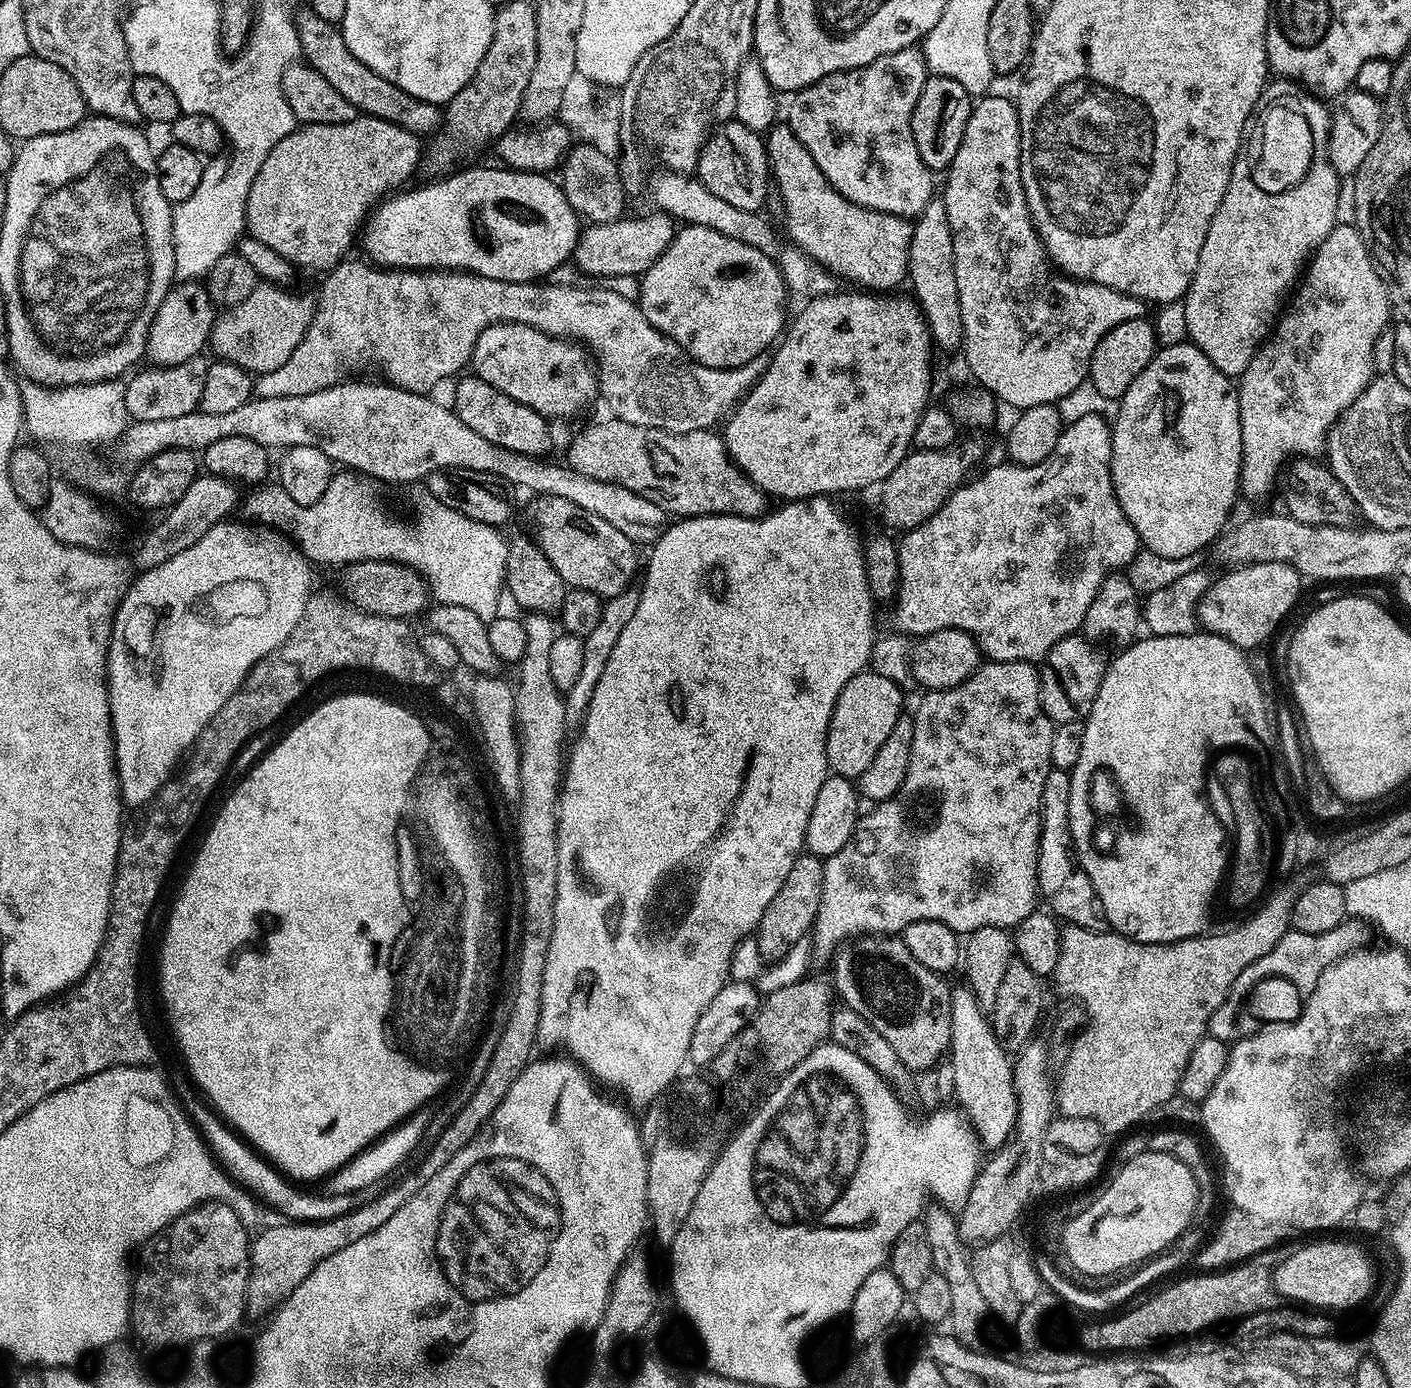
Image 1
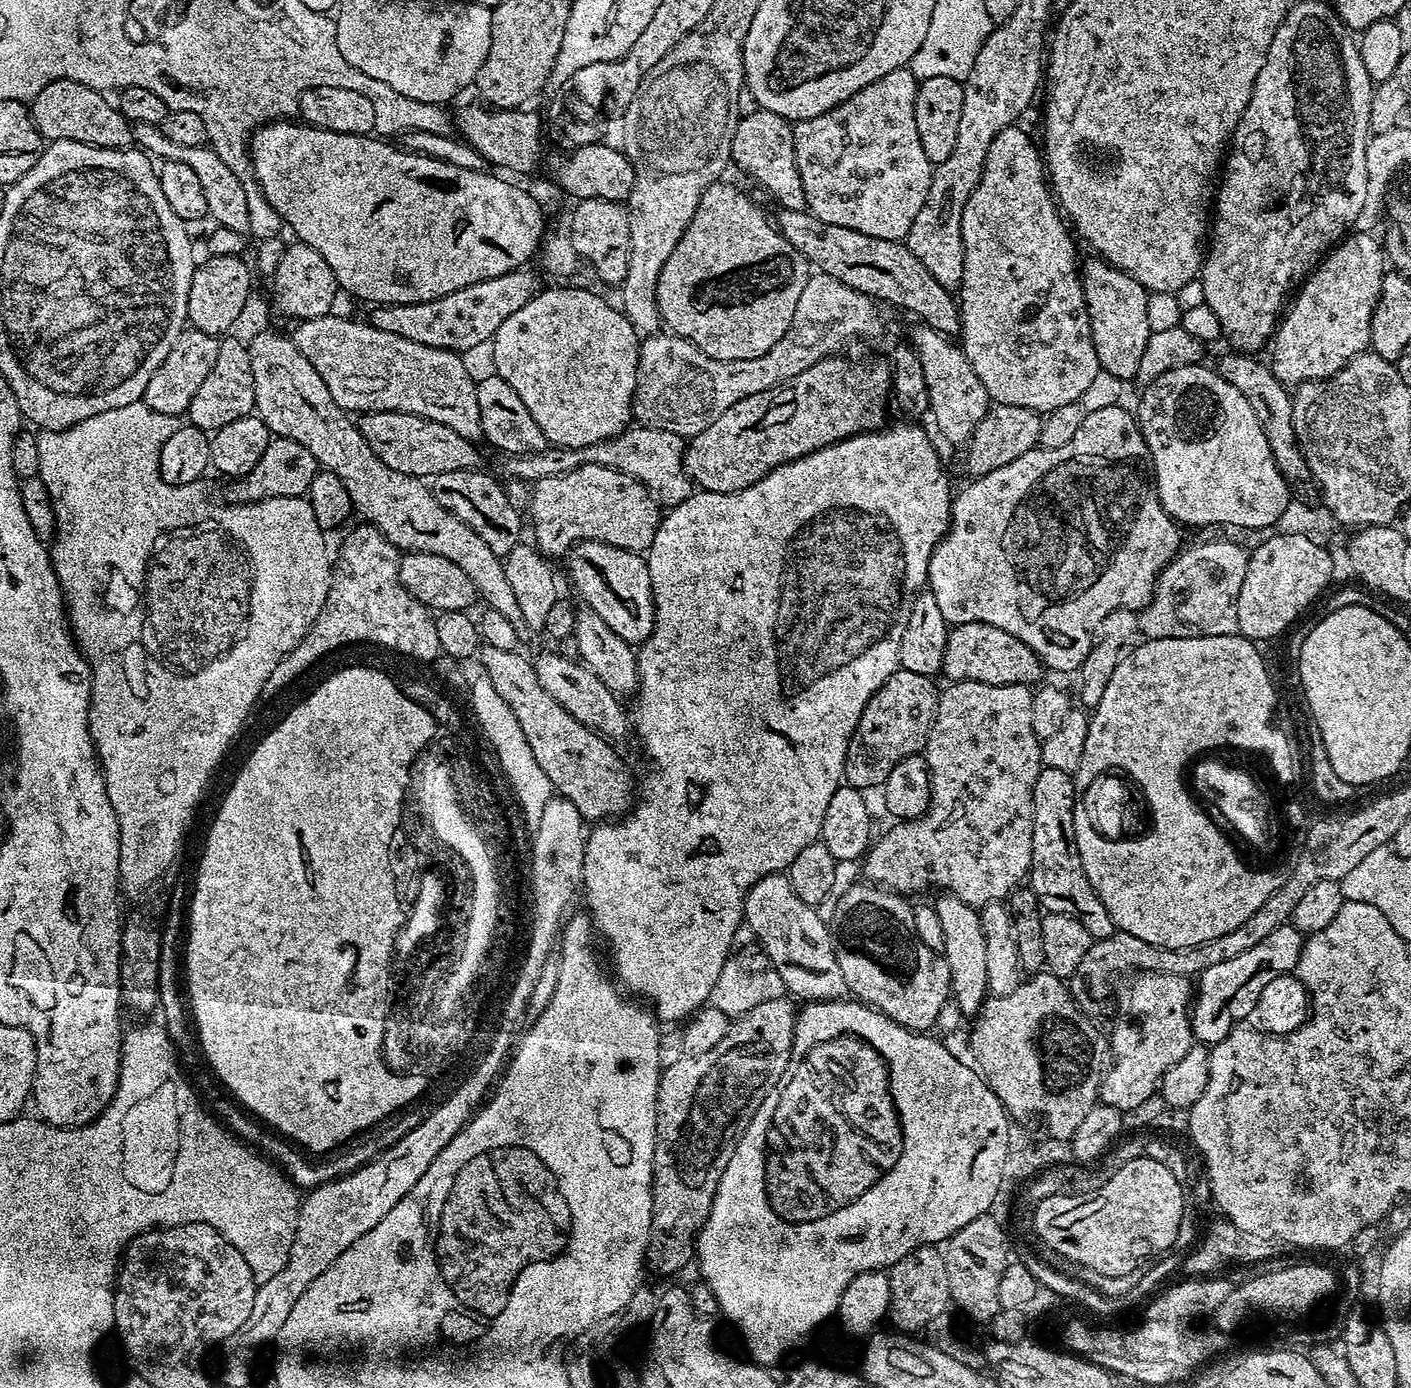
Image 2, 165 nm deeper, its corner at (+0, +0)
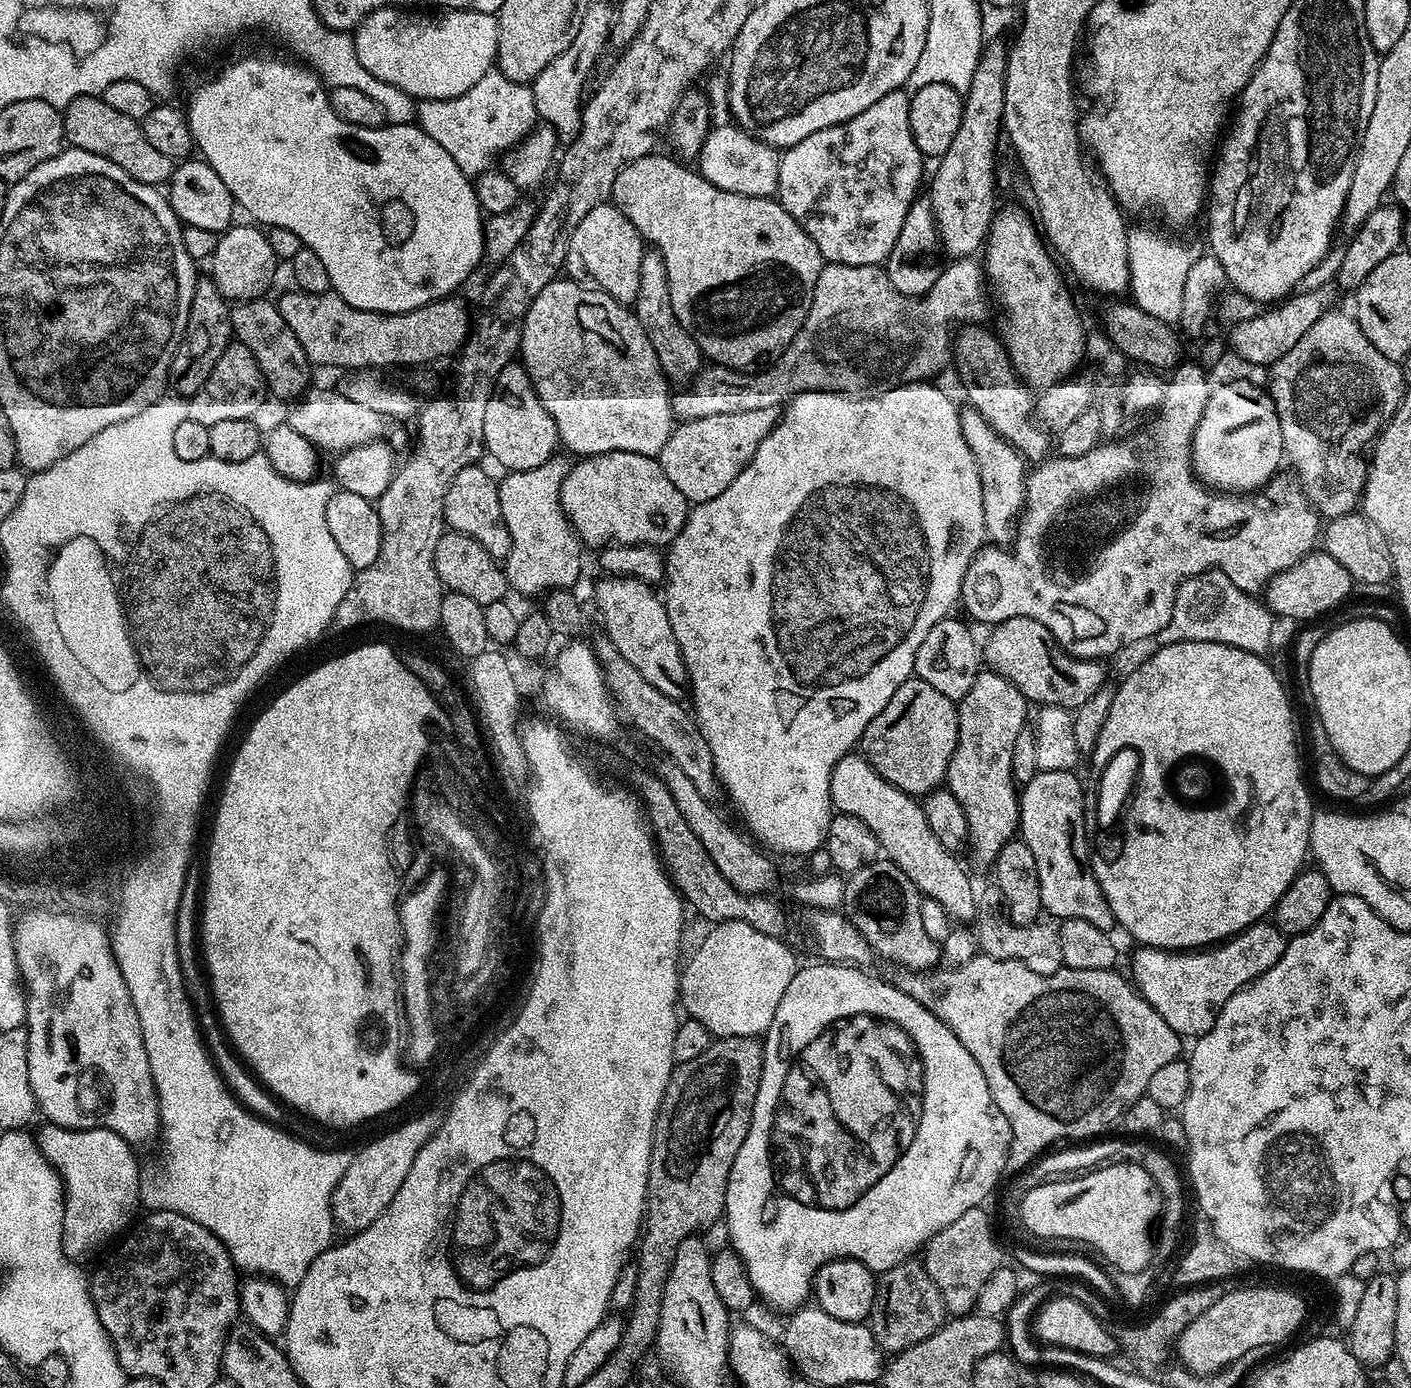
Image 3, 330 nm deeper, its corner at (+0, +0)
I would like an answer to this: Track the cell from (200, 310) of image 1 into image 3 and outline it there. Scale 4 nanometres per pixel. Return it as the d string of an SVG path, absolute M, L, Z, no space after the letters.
M251 223L239 224L229 228L219 237L210 257L210 265L212 264L210 278L224 299L229 302L261 299L267 293L264 291L275 282L278 267L274 250L270 250L267 235Z

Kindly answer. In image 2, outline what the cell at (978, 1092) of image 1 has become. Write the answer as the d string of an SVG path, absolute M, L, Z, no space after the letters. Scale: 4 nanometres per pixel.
M940 894L937 897L934 903L938 910L938 918L942 922L942 954L946 958L946 966L950 966L951 995L958 1002L962 1016L972 1018L979 1013L980 1007L990 995L986 982L986 938L982 934L980 913L957 896Z

